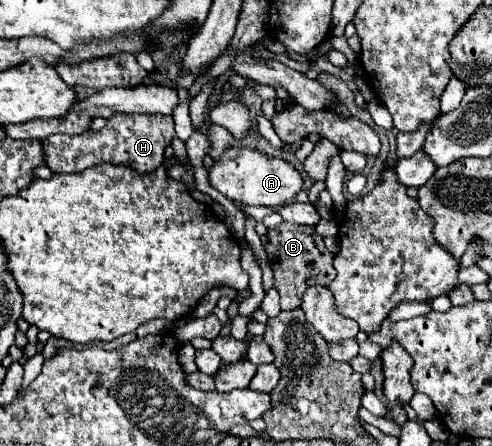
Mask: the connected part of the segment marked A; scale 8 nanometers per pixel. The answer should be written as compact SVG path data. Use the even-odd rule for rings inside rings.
M236 145L228 147L220 155L220 159L214 159L214 165L208 169L208 181L230 201L240 201L244 205L264 205L264 207L286 205L302 189L302 177L290 163L276 157L266 157L256 149Z

